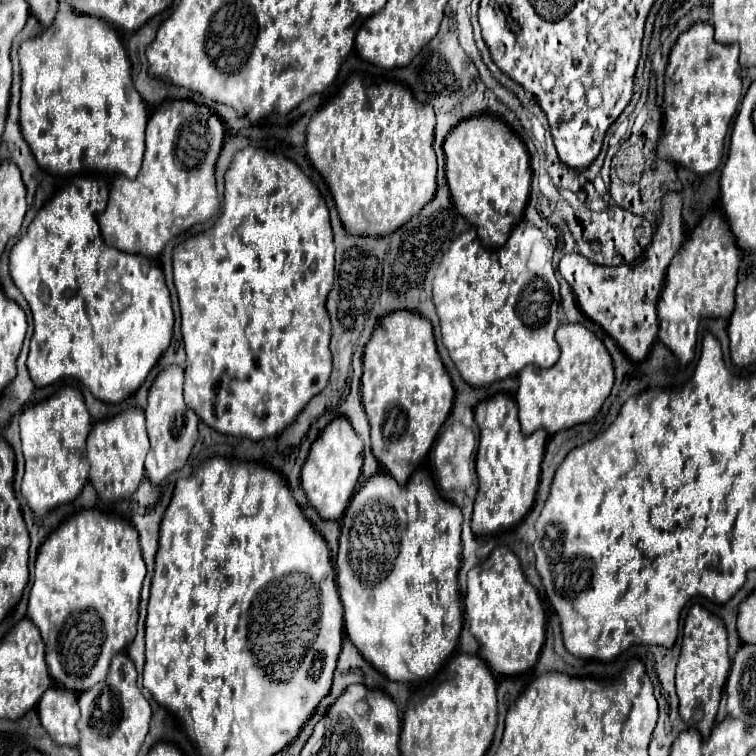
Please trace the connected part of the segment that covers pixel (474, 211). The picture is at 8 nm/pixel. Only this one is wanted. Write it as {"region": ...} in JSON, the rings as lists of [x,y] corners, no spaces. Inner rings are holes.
{"region":[[[488,114],[472,116],[460,122],[456,128],[452,128],[452,132],[446,136],[444,154],[446,154],[446,180],[450,186],[452,202],[456,204],[458,212],[478,228],[480,240],[484,240],[486,246],[504,244],[504,240],[508,240],[508,232],[512,230],[512,226],[522,218],[522,210],[530,194],[532,170],[530,170],[530,158],[524,142],[500,118]]]}

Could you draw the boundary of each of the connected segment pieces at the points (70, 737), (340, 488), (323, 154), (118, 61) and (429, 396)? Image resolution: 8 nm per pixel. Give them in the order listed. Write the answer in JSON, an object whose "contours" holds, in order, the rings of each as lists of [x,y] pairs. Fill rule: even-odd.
{"contours":[[[[50,686],[40,702],[38,716],[44,730],[60,746],[78,746],[78,696],[60,686]]],[[[344,416],[334,418],[310,446],[308,458],[302,466],[300,484],[308,502],[318,510],[318,514],[324,520],[340,520],[344,516],[344,510],[348,508],[350,498],[360,480],[362,460],[364,460],[362,440],[354,432],[350,420]]],[[[350,76],[344,88],[324,104],[306,126],[308,160],[330,184],[344,228],[360,236],[392,234],[432,200],[436,192],[436,154],[432,142],[434,108],[430,104],[418,102],[414,94],[398,82],[368,84],[358,76]]],[[[58,12],[48,30],[20,44],[18,60],[22,68],[20,130],[40,168],[52,174],[116,172],[134,180],[144,156],[148,108],[134,88],[126,48],[112,24],[86,14]]],[[[408,310],[384,316],[364,348],[362,370],[360,392],[372,428],[372,452],[382,468],[404,484],[430,452],[454,402],[454,386],[438,354],[430,320]]]]}

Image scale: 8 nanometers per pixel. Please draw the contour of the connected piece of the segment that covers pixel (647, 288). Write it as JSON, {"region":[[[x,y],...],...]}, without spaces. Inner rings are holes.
{"region":[[[676,192],[676,204],[668,208],[668,216],[660,216],[656,248],[646,248],[644,258],[636,264],[628,266],[598,266],[588,262],[580,254],[566,254],[560,260],[560,274],[572,286],[576,302],[580,310],[590,316],[596,324],[600,324],[620,348],[634,360],[640,362],[648,354],[652,342],[658,334],[658,318],[656,318],[656,302],[664,286],[664,276],[670,260],[676,256],[684,242],[684,224],[682,224],[682,196]]]}

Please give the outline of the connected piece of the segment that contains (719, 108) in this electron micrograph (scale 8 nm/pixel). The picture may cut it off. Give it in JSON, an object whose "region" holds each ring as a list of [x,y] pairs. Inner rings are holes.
{"region":[[[696,22],[682,32],[668,56],[664,74],[664,134],[658,154],[696,174],[712,172],[722,158],[728,126],[742,98],[742,76],[736,44],[718,44],[710,22]]]}

